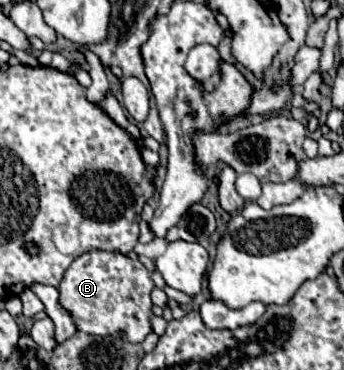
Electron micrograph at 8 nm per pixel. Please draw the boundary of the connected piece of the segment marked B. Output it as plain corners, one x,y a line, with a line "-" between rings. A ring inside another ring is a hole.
90,251
80,255
66,269
66,275
58,285
58,301
70,311
78,331
100,337
110,335
128,343
142,343
142,339
152,333
152,289
154,281
150,271
138,259
112,251

